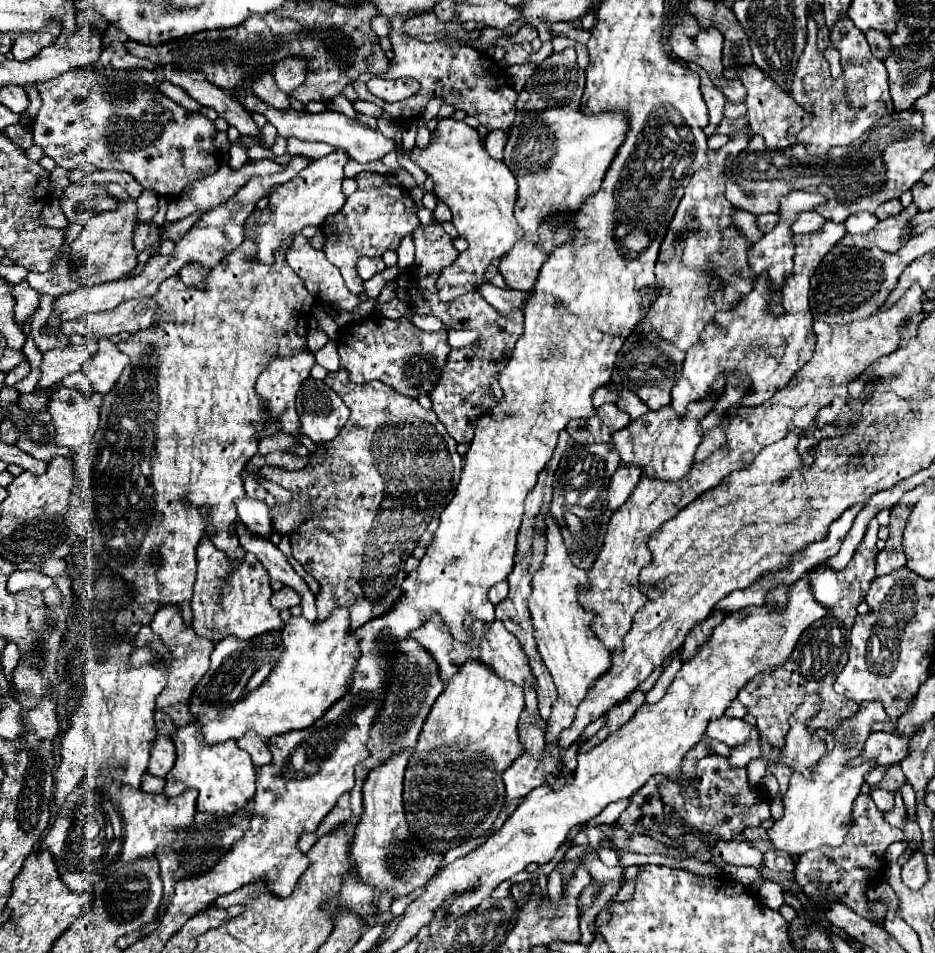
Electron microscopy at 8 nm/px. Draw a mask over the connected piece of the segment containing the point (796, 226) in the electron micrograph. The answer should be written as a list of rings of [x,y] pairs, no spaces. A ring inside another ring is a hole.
[[[802,212],[798,220],[792,224],[794,234],[810,234],[814,230],[820,230],[824,226],[824,218],[818,212]]]

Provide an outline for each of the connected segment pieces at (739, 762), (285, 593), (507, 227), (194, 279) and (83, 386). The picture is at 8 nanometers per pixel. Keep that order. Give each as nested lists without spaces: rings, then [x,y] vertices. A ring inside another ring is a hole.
[[[746,742],[746,746],[736,746],[736,748],[732,748],[730,756],[726,756],[726,758],[728,758],[728,764],[730,764],[732,768],[744,768],[744,766],[748,766],[750,760],[760,758],[760,756],[762,756],[762,752],[760,752],[760,742]]]
[[[284,586],[282,590],[276,590],[276,592],[272,594],[270,604],[272,604],[272,608],[276,608],[278,612],[282,612],[282,610],[286,610],[286,608],[298,606],[298,604],[300,604],[300,596],[298,596],[292,588]]]
[[[454,118],[440,120],[428,148],[414,148],[412,160],[434,178],[434,194],[448,204],[458,234],[470,242],[468,248],[460,252],[456,262],[440,272],[436,282],[438,296],[444,302],[450,302],[462,294],[476,292],[482,284],[486,284],[486,270],[492,260],[502,258],[518,240],[522,240],[524,230],[518,226],[514,216],[518,182],[504,162],[488,156],[480,144],[476,128],[470,128]]]
[[[184,266],[182,274],[180,274],[180,280],[184,284],[194,286],[194,288],[204,288],[206,276],[208,276],[208,270],[202,270],[202,266]]]
[[[82,370],[66,376],[64,380],[60,380],[60,382],[56,384],[56,388],[76,388],[78,392],[84,392],[86,396],[92,394],[92,386],[90,386],[90,382],[86,380],[86,376],[82,374]]]

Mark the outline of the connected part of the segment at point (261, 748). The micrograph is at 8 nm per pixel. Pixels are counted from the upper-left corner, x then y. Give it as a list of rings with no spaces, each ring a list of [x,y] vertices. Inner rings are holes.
[[[246,734],[246,738],[244,738],[244,746],[240,746],[240,748],[246,750],[246,752],[252,756],[254,766],[270,764],[270,760],[272,760],[272,754],[270,754],[266,742],[258,742],[258,740],[254,738],[254,734]]]

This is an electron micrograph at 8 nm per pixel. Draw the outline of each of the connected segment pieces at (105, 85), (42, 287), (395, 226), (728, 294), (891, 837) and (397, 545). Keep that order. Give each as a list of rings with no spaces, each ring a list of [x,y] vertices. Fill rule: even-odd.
[[[82,66],[38,86],[38,92],[42,98],[42,108],[30,126],[34,144],[42,146],[44,154],[54,158],[56,164],[66,170],[72,170],[78,164],[86,168],[83,170],[85,174],[88,174],[88,164],[94,164],[98,170],[122,170],[132,174],[142,188],[174,200],[190,182],[198,180],[202,174],[212,174],[218,168],[218,150],[214,146],[218,130],[214,122],[200,112],[182,108],[158,92],[156,86],[142,84],[142,80],[136,78],[136,72]]]
[[[68,256],[62,258],[58,262],[58,266],[52,268],[50,272],[42,272],[42,274],[40,272],[30,272],[28,274],[28,284],[34,290],[46,292],[46,294],[50,294],[54,298],[78,288],[78,286],[74,286],[74,282],[70,284],[70,262],[68,262]]]
[[[360,172],[356,176],[356,182],[358,182],[358,190],[346,200],[346,204],[338,214],[326,218],[322,228],[326,234],[326,244],[324,244],[326,258],[340,268],[348,290],[360,294],[362,278],[356,272],[356,260],[364,254],[380,258],[386,250],[396,250],[400,240],[406,234],[410,234],[420,224],[420,220],[416,216],[418,208],[408,196],[408,192],[404,188],[386,184],[384,176],[374,172]]]
[[[746,128],[740,132],[734,132],[732,140],[728,144],[724,144],[720,150],[710,150],[710,154],[708,154],[710,164],[704,170],[694,172],[692,180],[688,182],[688,186],[684,190],[684,198],[680,200],[678,210],[668,226],[666,238],[662,240],[662,246],[660,246],[660,254],[658,254],[658,262],[656,262],[658,284],[642,288],[642,294],[650,302],[648,308],[644,308],[646,314],[642,318],[642,332],[644,334],[654,332],[656,338],[676,346],[682,352],[688,352],[688,348],[702,342],[700,334],[708,324],[714,324],[716,312],[732,310],[752,290],[750,266],[746,262],[746,250],[750,248],[750,244],[734,228],[732,218],[730,218],[734,208],[722,194],[724,182],[726,182],[726,172],[728,172],[724,160],[726,160],[726,156],[736,156],[740,150],[746,148],[746,144],[748,144]]]
[[[860,793],[852,808],[854,824],[850,824],[844,844],[838,848],[820,846],[816,850],[804,852],[796,864],[796,884],[800,892],[816,900],[840,900],[850,906],[856,914],[866,916],[866,888],[868,882],[882,872],[884,868],[884,852],[892,842],[902,840],[902,830],[890,826],[884,820],[883,813],[878,810],[869,794]]]
[[[344,368],[328,372],[326,382],[350,408],[350,420],[334,440],[316,446],[306,468],[294,472],[278,468],[270,470],[270,474],[274,474],[284,488],[310,494],[310,502],[314,502],[314,518],[310,518],[290,542],[294,558],[320,582],[320,594],[316,596],[318,622],[326,620],[334,608],[344,606],[350,610],[350,628],[356,630],[370,618],[386,614],[386,608],[392,606],[398,596],[398,586],[406,578],[402,564],[412,556],[428,522],[438,518],[446,502],[450,502],[450,490],[456,490],[454,482],[458,482],[462,472],[462,458],[456,450],[458,444],[450,438],[442,422],[438,422],[436,414],[422,408],[414,398],[402,396],[392,386],[378,380],[354,384],[348,380]]]

